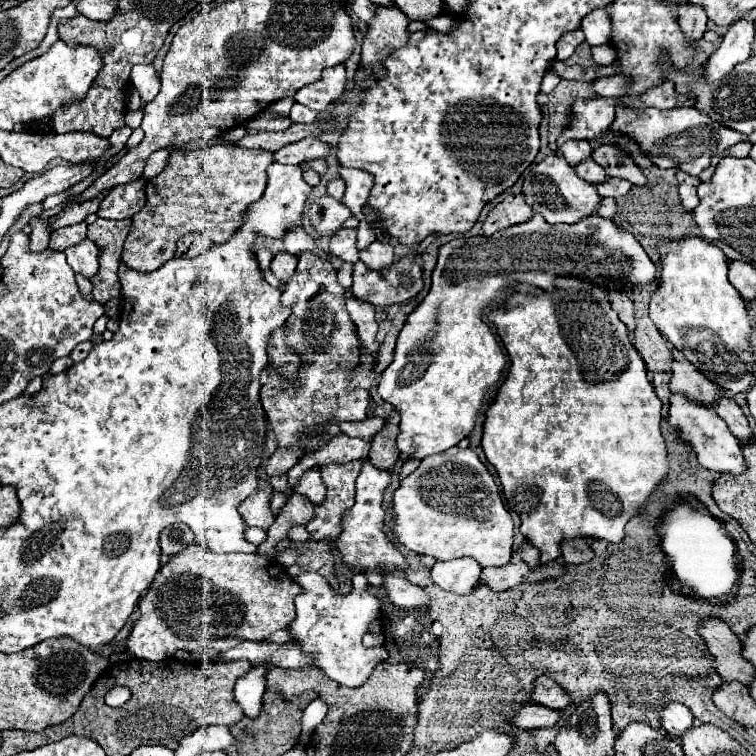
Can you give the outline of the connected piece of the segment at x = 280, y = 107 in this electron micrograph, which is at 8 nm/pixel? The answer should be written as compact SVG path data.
M287 96L287 98L279 100L277 104L271 104L271 106L269 106L269 110L271 110L271 112L275 112L275 114L281 114L281 116L287 116L293 104L295 104L295 100L293 100L291 96Z

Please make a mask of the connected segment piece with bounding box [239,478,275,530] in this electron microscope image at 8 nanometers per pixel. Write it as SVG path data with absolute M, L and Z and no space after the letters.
M261 478L261 492L251 496L249 500L241 502L239 512L245 518L247 526L259 526L263 530L269 528L269 524L275 520L275 514L269 510L269 498L271 498L271 486Z

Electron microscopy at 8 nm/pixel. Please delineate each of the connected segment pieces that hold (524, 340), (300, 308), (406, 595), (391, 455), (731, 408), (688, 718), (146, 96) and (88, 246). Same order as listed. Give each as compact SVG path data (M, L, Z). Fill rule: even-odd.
M561 278L557 280L557 292L545 292L541 296L527 296L527 294L511 294L507 298L507 306L503 310L493 310L489 314L491 322L497 326L497 334L511 356L511 368L507 374L505 384L499 388L495 402L487 410L485 426L483 426L483 452L487 460L495 466L503 494L507 504L519 514L521 518L521 534L541 552L541 564L549 564L561 556L561 542L573 540L573 538L599 538L607 542L621 542L625 532L625 524L633 518L645 512L647 498L665 484L667 472L669 472L669 460L667 460L667 448L661 434L661 400L657 398L649 378L647 368L639 352L633 348L629 340L627 326L617 318L617 314L611 310L605 290L597 288L595 284L585 284L581 280Z
M303 252L295 274L283 288L281 306L291 308L291 316L285 322L285 344L301 356L301 368L297 378L289 384L289 380L271 366L261 388L261 402L277 446L285 450L299 448L303 456L307 456L317 452L319 446L329 444L331 438L341 436L341 422L367 418L377 354L365 348L345 308L345 288L337 282L337 270L327 260ZM319 426L323 426L323 432L317 432Z
M401 574L383 576L383 588L387 590L389 600L403 608L429 608L433 604L433 600L425 588L411 584Z
M393 414L385 420L385 428L377 432L371 440L371 452L369 452L369 462L379 468L379 470L393 470L399 450L397 450L397 434L399 434L399 416Z
M719 398L715 412L729 424L729 430L737 436L737 440L741 440L741 444L753 438L753 430L747 416L731 398Z
M673 702L673 716L661 716L661 724L663 724L663 728L667 730L669 736L681 738L687 730L693 728L695 718L693 718L693 714L689 712L687 706Z
M133 66L131 70L131 84L139 90L143 102L153 100L159 92L159 78L155 76L155 70L151 66Z
M83 240L77 246L65 248L67 264L73 268L75 274L83 274L85 278L92 278L99 270L99 254L101 250L91 240Z

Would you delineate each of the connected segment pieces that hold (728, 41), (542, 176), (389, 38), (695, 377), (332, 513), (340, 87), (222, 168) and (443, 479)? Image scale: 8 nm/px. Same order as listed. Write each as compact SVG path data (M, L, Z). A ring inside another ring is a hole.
M741 18L733 22L723 36L719 48L709 54L703 70L703 78L707 82L719 82L725 78L737 64L745 62L751 56L753 48L753 22L751 18Z
M547 156L541 162L533 164L525 178L523 178L523 194L527 204L539 212L549 224L557 224L557 222L579 222L587 216L593 216L599 208L601 208L601 196L597 194L597 188L589 182L585 182L583 178L577 176L575 168L571 168L563 156Z
M379 8L375 20L369 22L369 32L363 40L361 64L371 70L373 78L385 76L383 60L395 50L409 42L407 30L409 18L399 8Z
M677 360L673 364L673 378L671 378L671 392L689 396L689 400L705 406L715 406L715 400L719 398L719 386L715 386L711 380L707 380L693 364L687 360Z
M363 460L321 466L321 478L327 486L325 502L315 506L315 516L306 525L314 540L335 540L341 533L341 516L355 502L355 478L361 468Z
M344 64L325 69L338 69L338 74L331 72L331 70L325 70L321 80L307 84L305 88L301 88L295 94L295 100L299 104L305 104L307 108L311 108L315 112L323 112L331 102L336 101L341 96L346 87L347 76Z
M215 144L215 146L201 148L201 150L185 150L185 152L179 148L171 150L165 170L159 176L147 180L145 184L147 202L131 218L131 232L125 240L123 256L121 256L123 262L131 270L153 272L175 256L179 238L189 232L205 234L207 238L213 240L213 244L227 242L243 226L245 210L263 196L265 186L267 186L265 170L273 162L275 162L275 156L269 150L249 150L249 148L239 148L235 144Z
M453 446L443 454L431 454L421 460L419 468L411 472L401 486L393 494L393 512L395 524L393 532L397 534L399 542L405 544L409 550L425 556L433 556L437 560L453 560L461 556L475 558L483 568L487 566L505 566L511 560L511 546L513 546L513 520L511 514L505 510L503 500L499 496L499 488L479 460L479 456L471 448Z

